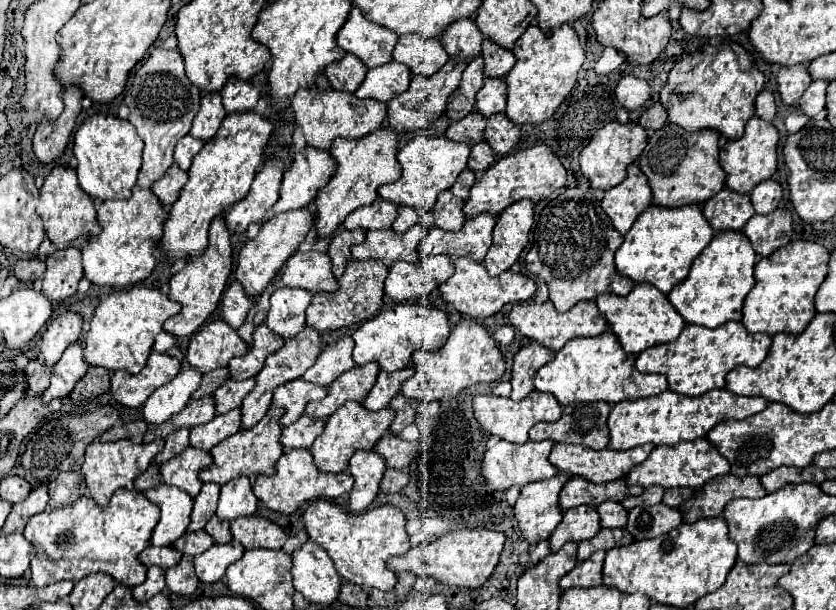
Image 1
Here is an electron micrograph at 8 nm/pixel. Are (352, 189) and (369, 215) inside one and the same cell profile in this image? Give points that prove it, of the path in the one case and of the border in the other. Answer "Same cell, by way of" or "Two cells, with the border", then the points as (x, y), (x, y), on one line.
Two cells, with the border (343, 226), (346, 218), (351, 213), (354, 213), (354, 210), (362, 206), (369, 206), (379, 197)

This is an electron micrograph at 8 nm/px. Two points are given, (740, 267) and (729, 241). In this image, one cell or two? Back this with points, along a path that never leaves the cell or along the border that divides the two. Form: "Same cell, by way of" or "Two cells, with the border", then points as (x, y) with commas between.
Same cell, by way of (724, 258)

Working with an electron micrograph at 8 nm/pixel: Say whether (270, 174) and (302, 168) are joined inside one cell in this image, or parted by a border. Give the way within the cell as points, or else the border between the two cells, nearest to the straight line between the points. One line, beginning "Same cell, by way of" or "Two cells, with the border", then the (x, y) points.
Two cells, with the border (259, 223), (279, 198), (283, 171)

